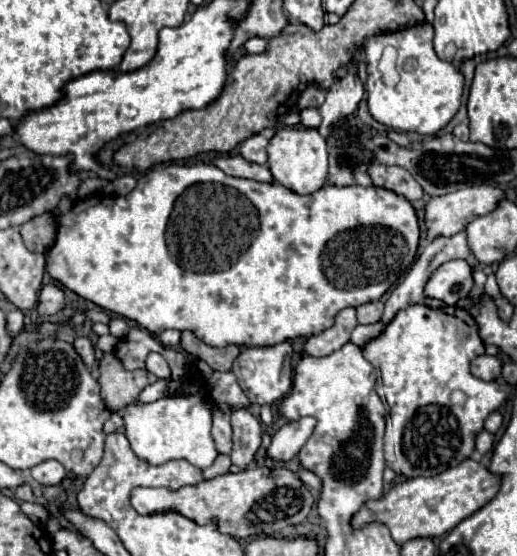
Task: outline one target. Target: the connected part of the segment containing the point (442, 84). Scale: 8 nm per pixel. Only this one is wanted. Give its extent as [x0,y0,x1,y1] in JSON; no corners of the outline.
[365,23,463,135]

